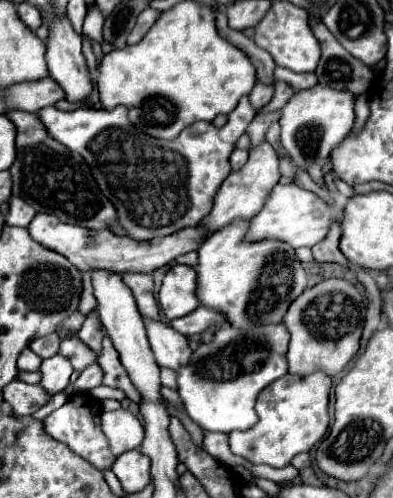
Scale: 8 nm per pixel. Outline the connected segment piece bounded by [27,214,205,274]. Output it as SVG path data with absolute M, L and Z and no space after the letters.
M35 214L31 224L27 226L29 234L33 240L39 244L63 254L73 266L77 266L81 272L91 272L97 268L113 270L117 274L123 272L153 272L169 262L173 262L177 256L187 254L191 250L197 250L203 244L205 234L199 228L185 228L179 230L177 234L169 238L153 238L149 242L135 242L127 236L117 236L111 230L89 230L83 226L73 226L73 224L63 224L51 214Z

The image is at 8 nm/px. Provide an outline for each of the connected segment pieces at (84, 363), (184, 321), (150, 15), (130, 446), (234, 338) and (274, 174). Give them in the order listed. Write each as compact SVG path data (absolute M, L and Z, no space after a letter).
M77 336L65 338L61 342L59 354L65 356L65 358L69 358L69 362L71 362L71 366L75 370L83 370L83 368L87 368L89 364L93 364L97 360L97 354L93 350L89 350Z
M199 306L191 314L171 320L171 328L175 328L183 336L193 336L193 334L201 334L205 328L211 326L211 322L217 322L217 318L219 318L217 312L213 314L213 310Z
M155 8L143 10L143 12L139 14L139 18L137 18L135 28L131 30L131 34L129 34L129 38L127 38L127 44L137 44L137 42L147 34L147 30L157 22L159 16L161 16L161 10L155 10Z
M127 410L103 412L101 428L109 440L109 448L115 458L119 458L127 450L137 450L145 438L141 422Z
M269 324L269 326L255 326L251 330L235 330L225 328L215 334L215 340L209 344L199 344L199 348L191 354L191 364L183 366L177 372L177 392L185 402L187 414L207 432L225 432L231 430L247 430L257 422L255 414L255 400L259 392L281 378L287 372L287 344L289 332L283 324Z
M263 142L255 150L249 152L249 160L241 170L231 172L225 178L225 182L219 186L219 190L213 198L211 212L199 222L199 226L209 236L209 234L221 230L223 226L229 226L235 218L243 218L243 220L253 218L261 210L261 204L265 204L269 190L277 184L277 180L279 180L279 158L277 158L275 150L271 148L271 144Z

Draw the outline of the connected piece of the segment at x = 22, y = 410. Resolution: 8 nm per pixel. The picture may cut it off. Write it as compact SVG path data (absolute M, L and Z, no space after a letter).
M11 380L3 388L3 400L13 408L17 416L29 416L49 402L49 394L39 384L25 384L21 380Z

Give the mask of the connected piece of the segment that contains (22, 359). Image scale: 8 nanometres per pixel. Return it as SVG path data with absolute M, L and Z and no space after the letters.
M27 346L21 354L19 354L19 358L17 358L17 368L19 370L29 370L29 372L33 372L33 370L39 370L39 366L41 366L41 358Z

